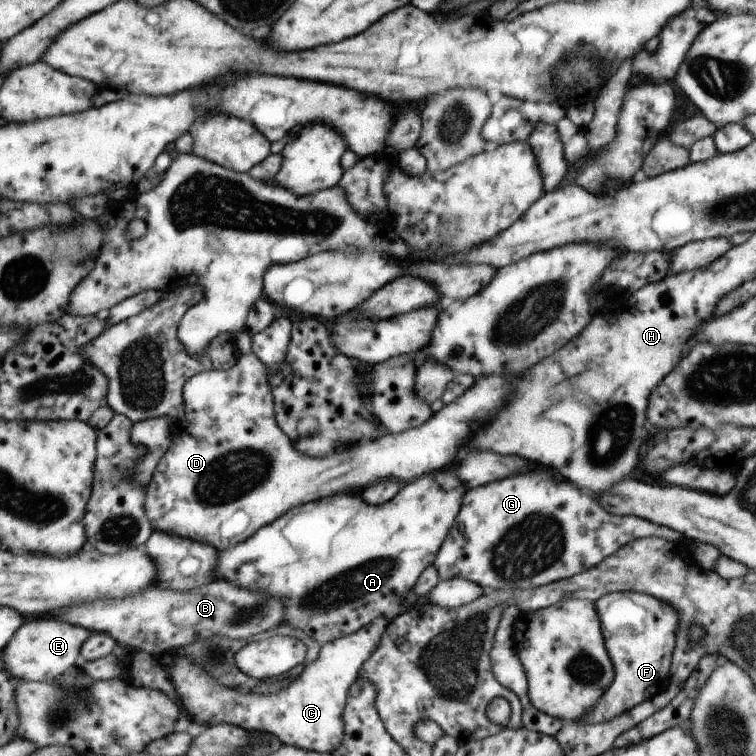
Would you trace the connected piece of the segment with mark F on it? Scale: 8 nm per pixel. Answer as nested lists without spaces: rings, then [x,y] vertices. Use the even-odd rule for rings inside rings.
[[[612,592],[595,602],[607,651],[615,668],[615,680],[599,704],[585,715],[584,724],[619,717],[637,704],[662,694],[671,681],[673,651],[677,646],[678,611],[655,596],[636,592]]]

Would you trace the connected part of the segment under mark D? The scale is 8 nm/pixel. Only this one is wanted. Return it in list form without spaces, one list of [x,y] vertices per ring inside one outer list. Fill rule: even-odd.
[[[252,352],[240,355],[232,368],[198,373],[185,384],[185,418],[171,422],[171,447],[162,456],[154,480],[146,490],[150,522],[155,530],[173,537],[196,540],[218,551],[226,551],[248,540],[258,532],[258,528],[274,522],[288,510],[312,500],[328,498],[352,484],[356,488],[366,488],[384,478],[412,482],[422,474],[444,468],[452,462],[460,442],[468,442],[472,430],[476,428],[476,416],[480,422],[488,420],[506,402],[508,394],[510,380],[506,376],[478,377],[478,388],[474,388],[474,392],[466,392],[461,396],[462,400],[442,408],[420,428],[402,434],[384,433],[376,439],[367,440],[366,444],[358,444],[354,450],[336,452],[332,458],[308,458],[292,448],[289,436],[277,423],[276,404],[265,364]]]

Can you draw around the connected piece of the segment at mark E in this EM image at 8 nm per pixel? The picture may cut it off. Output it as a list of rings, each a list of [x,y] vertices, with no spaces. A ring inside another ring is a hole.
[[[40,618],[38,622],[26,622],[22,626],[22,632],[18,632],[18,636],[6,648],[8,668],[23,681],[56,681],[74,666],[80,665],[83,648],[93,633],[84,626],[74,626],[58,618]]]

